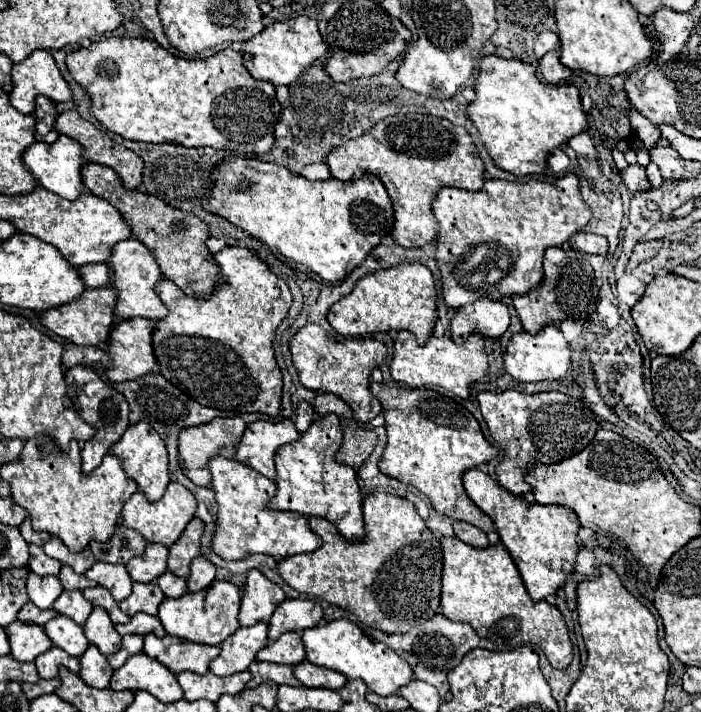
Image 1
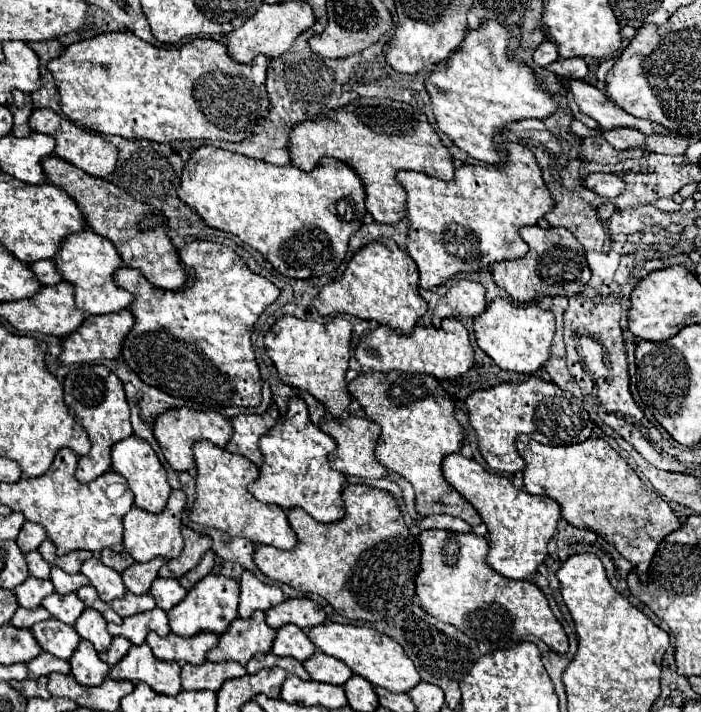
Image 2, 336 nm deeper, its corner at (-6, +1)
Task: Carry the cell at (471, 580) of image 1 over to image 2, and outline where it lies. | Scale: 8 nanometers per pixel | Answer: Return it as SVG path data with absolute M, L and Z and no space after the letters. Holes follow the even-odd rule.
M423 530L419 534L421 566L415 578L415 594L421 608L441 622L457 626L463 634L485 644L507 644L509 640L533 634L551 650L567 652L567 636L553 616L543 592L529 580L509 580L485 562L489 544L473 532Z

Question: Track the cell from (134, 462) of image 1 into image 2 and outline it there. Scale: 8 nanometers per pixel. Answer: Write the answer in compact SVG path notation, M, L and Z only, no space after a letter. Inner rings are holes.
M129 436L123 442L117 442L113 446L111 456L113 456L111 470L115 470L117 474L121 474L127 480L131 492L135 494L135 506L145 512L151 512L151 514L161 512L171 494L171 486L167 482L167 472L165 472L163 464L159 462L157 454L153 452L153 448L145 440L137 438L137 436Z

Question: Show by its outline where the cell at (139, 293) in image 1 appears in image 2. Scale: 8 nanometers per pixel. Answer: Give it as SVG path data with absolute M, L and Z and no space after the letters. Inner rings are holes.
M83 230L77 234L69 234L65 238L65 242L61 242L59 246L59 254L57 258L53 258L53 264L57 266L57 272L63 276L63 280L69 284L73 284L75 288L75 306L79 310L83 310L85 314L111 314L111 312L119 312L131 306L133 296L115 286L113 282L113 274L117 268L123 266L123 260L119 258L115 246L101 238L99 234L95 234L93 230Z

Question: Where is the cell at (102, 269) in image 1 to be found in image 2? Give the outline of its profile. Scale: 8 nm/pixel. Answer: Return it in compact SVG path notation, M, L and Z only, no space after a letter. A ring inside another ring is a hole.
M51 260L35 262L29 268L33 270L33 274L37 274L37 280L41 280L41 284L45 284L45 286L53 286L53 282L61 282L63 280Z

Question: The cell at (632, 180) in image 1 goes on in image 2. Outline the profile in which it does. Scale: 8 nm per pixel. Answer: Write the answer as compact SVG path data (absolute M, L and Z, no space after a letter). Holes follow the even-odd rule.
M587 174L583 186L605 198L615 198L625 190L625 184L617 174Z

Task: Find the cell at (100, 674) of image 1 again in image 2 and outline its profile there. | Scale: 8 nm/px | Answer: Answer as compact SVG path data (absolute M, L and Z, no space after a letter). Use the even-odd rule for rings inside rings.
M85 640L79 642L77 650L69 658L69 664L71 664L71 676L83 686L97 686L109 674L109 666L99 660L97 652L93 650L93 644Z

